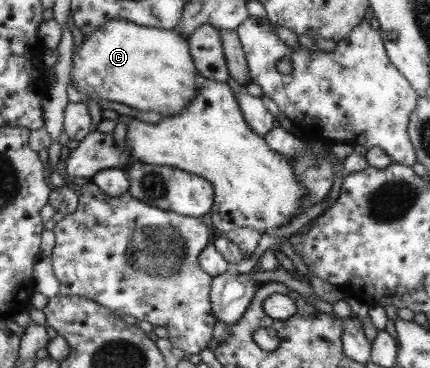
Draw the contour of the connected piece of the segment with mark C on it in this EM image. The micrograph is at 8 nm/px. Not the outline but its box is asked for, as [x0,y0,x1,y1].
[70,20,197,118]

